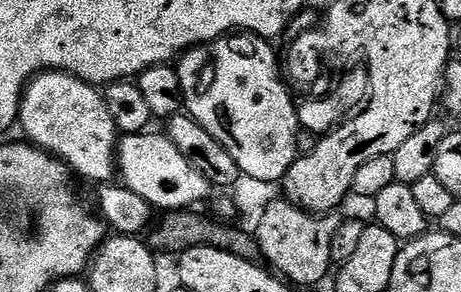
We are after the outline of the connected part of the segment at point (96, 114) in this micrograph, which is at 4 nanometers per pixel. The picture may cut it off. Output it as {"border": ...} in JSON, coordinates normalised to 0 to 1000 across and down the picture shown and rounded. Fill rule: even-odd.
{"border":[[[93,243],[65,267],[63,291],[48,308],[48,349],[39,370],[37,425],[56,452],[54,479],[67,497],[108,524],[134,551],[154,596],[206,627],[239,627],[252,606],[252,527],[260,459],[230,363],[230,336],[206,295],[193,291],[154,250]]]}

